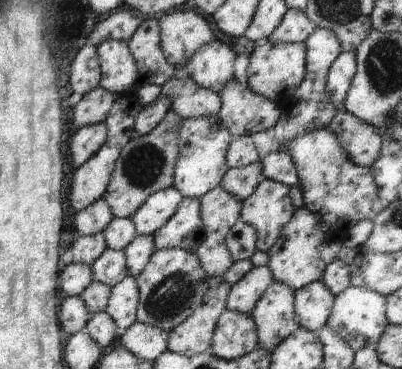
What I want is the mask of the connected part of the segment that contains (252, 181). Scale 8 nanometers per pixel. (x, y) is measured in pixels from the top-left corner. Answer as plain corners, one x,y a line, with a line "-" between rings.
260,161
245,167
228,169
223,176
222,182
220,182
220,186
228,194
232,194
234,198
244,201
260,184
260,174
262,174
262,164
260,164

